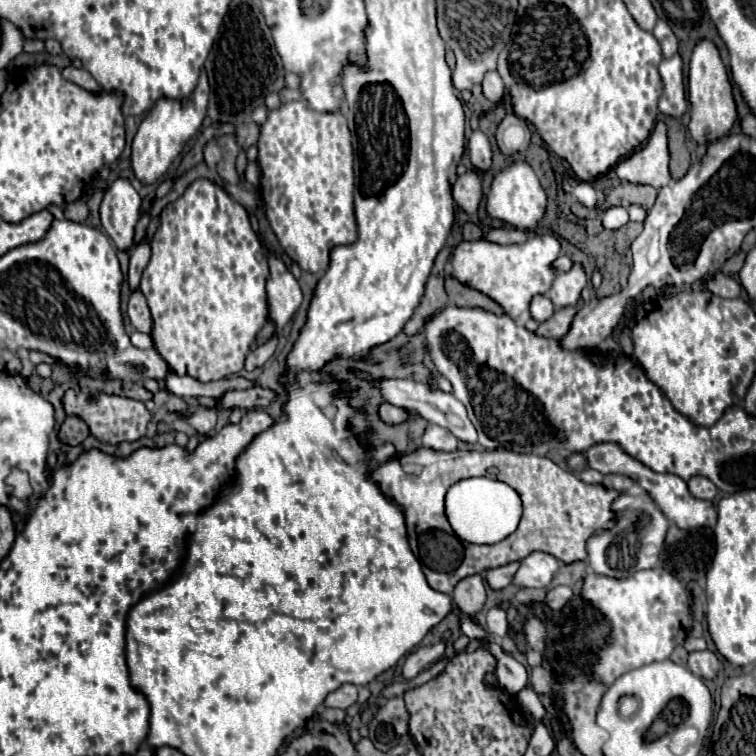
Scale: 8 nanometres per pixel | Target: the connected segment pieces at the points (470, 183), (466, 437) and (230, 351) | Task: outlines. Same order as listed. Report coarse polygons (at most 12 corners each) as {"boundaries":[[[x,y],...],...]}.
{"boundaries":[[[478,171],[458,177],[452,197],[458,207],[474,215],[482,199]],[[410,379],[382,381],[382,397],[478,443],[464,403]],[[196,179],[140,291],[176,375],[238,373],[268,319],[250,215]]]}

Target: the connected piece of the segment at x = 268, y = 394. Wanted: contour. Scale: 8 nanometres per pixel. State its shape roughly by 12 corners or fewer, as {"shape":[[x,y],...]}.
{"shape":[[264,387],[228,391],[218,409],[254,409],[274,401]]}

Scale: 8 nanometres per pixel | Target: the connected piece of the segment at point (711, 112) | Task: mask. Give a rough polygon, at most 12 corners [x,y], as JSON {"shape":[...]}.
{"shape":[[702,39],[690,59],[690,135],[724,137],[736,121],[728,71]]}

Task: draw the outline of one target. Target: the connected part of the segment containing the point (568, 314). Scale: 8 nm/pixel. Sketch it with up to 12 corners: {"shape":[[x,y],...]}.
{"shape":[[576,307],[558,309],[536,329],[542,337],[562,339],[572,325]]}

